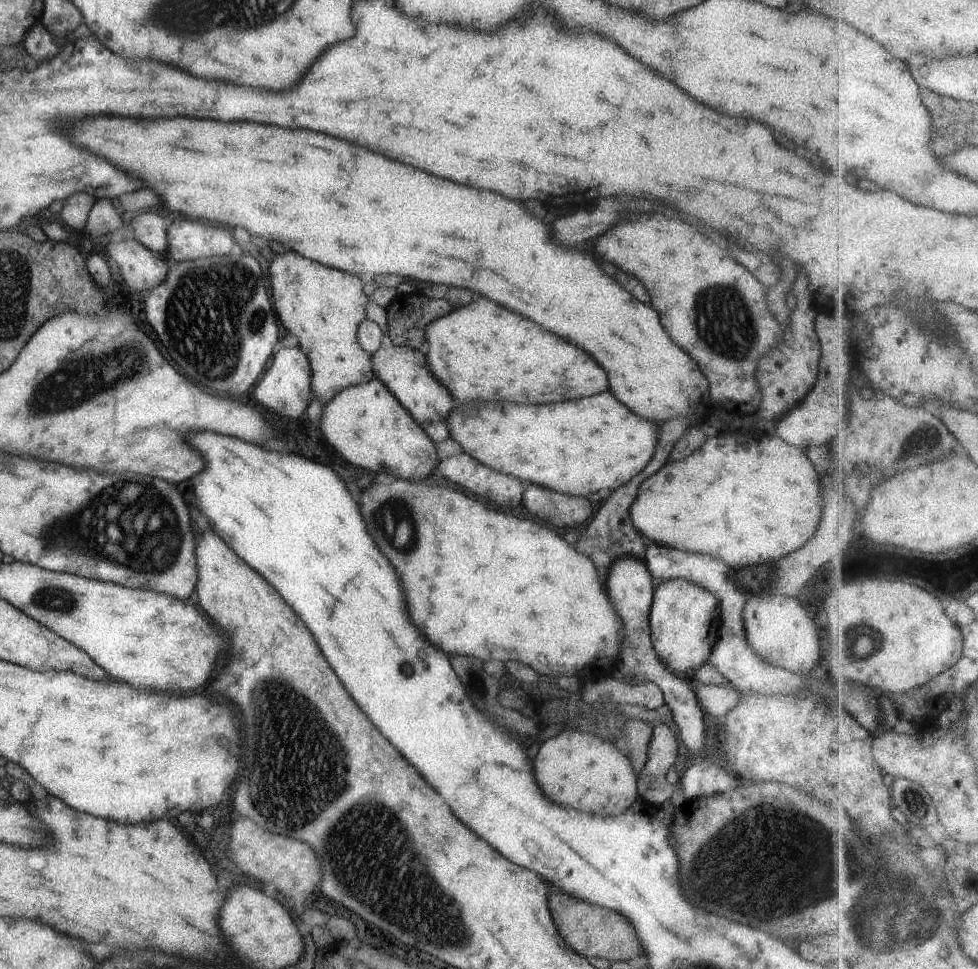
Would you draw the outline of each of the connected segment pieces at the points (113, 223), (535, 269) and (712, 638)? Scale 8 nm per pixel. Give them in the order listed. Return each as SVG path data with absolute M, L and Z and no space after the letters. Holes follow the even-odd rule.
M109 198L96 199L87 215L83 231L92 239L107 235L122 226L120 214L115 212Z
M95 116L75 122L71 134L67 130L67 138L69 136L75 146L103 156L119 170L125 170L125 174L139 178L143 186L159 194L171 212L181 210L191 218L241 226L249 234L257 234L265 240L277 240L309 260L357 276L365 272L369 276L399 274L411 280L477 290L485 298L529 320L535 320L545 330L581 346L605 370L609 392L641 418L663 422L667 418L681 417L688 418L691 425L695 420L697 404L699 416L701 412L707 414L707 398L703 398L708 390L706 378L696 362L669 338L651 306L633 300L633 296L621 286L617 288L611 278L603 276L603 272L599 274L599 266L591 260L591 256L581 254L579 258L579 252L553 244L549 238L549 228L541 220L529 216L519 202L447 182L413 166L393 162L325 134L285 130L267 124L195 118L157 118L147 122L117 116ZM483 254L493 254L491 266L487 268L493 280L483 278L483 270L479 276L475 272L477 256Z
M669 579L655 585L648 614L650 641L661 664L675 676L693 676L706 662L718 637L717 604L713 593L687 579Z

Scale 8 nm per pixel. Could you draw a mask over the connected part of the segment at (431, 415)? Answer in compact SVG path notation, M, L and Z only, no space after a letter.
M385 341L371 354L370 363L375 378L379 379L406 408L406 411L423 429L433 444L449 438L445 418L451 410L451 398L449 398L447 390L437 382L437 379L434 379L430 370L426 368L426 358L422 350L395 346L391 342Z

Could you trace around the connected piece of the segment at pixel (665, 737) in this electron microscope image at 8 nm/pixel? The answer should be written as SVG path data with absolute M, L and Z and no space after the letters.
M659 723L653 726L646 748L646 755L646 761L637 774L636 780L636 791L638 792L639 800L643 804L655 805L656 807L664 805L669 799L674 801L679 787L678 785L672 785L667 782L665 773L671 768L671 764L675 762L675 757L677 756L677 740L675 740L675 734L671 732L667 725Z

